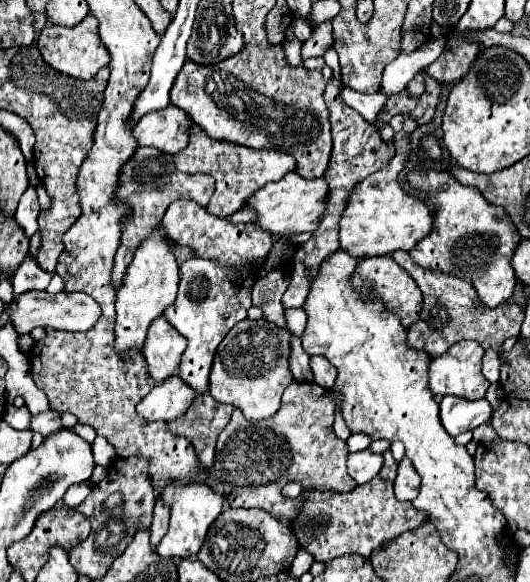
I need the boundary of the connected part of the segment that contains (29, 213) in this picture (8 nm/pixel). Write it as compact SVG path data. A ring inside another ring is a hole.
M28 187L24 191L24 195L20 197L18 209L16 209L16 221L18 225L26 231L28 237L34 235L34 231L38 231L38 213L40 213L40 205L38 205L38 197L36 197L36 189Z

